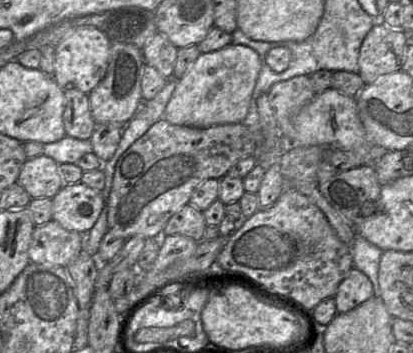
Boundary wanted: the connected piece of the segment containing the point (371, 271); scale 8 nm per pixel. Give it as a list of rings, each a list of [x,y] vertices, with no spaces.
[[[356,235],[351,247],[354,268],[363,272],[372,282],[374,296],[380,296],[378,273],[383,250]]]

